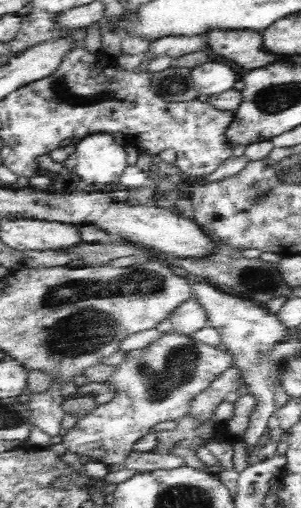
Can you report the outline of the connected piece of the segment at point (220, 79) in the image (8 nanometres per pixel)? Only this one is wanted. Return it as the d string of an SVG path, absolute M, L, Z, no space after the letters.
M209 60L191 69L192 86L198 96L221 94L233 88L237 81L237 72L236 68L227 63Z

